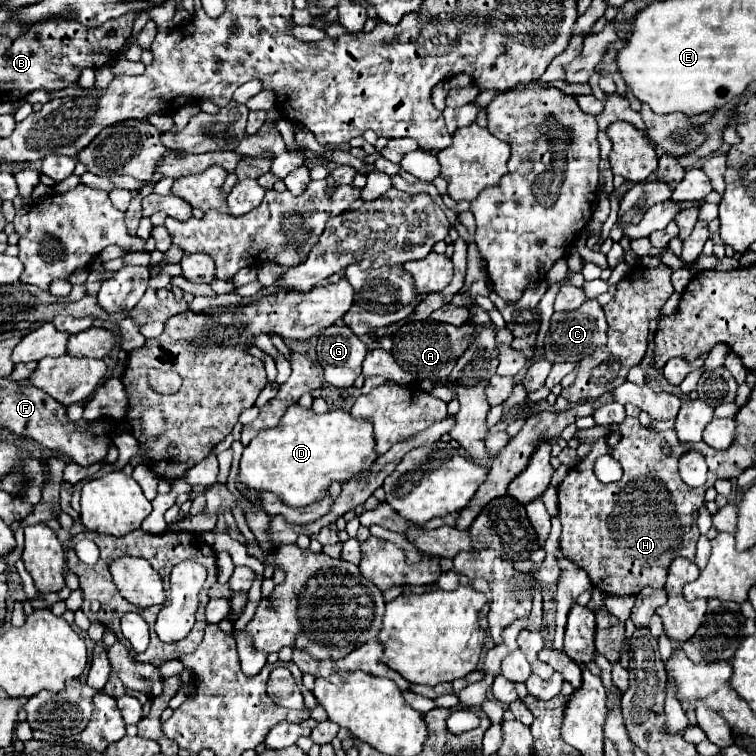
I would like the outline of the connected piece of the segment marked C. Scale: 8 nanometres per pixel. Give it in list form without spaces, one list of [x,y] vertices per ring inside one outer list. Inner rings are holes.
[[[588,299],[586,303],[580,305],[580,309],[574,311],[562,311],[554,313],[550,319],[550,329],[544,339],[544,349],[546,349],[546,359],[550,363],[558,361],[580,361],[582,357],[590,355],[596,347],[606,343],[606,319],[600,303],[596,299]]]

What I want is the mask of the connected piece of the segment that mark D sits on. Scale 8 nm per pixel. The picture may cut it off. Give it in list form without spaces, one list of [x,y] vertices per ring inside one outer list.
[[[292,405],[278,427],[260,431],[240,459],[238,479],[248,489],[270,491],[288,507],[306,507],[328,491],[332,481],[348,481],[376,459],[374,433],[370,421],[354,419],[346,411],[316,415],[312,409]]]

